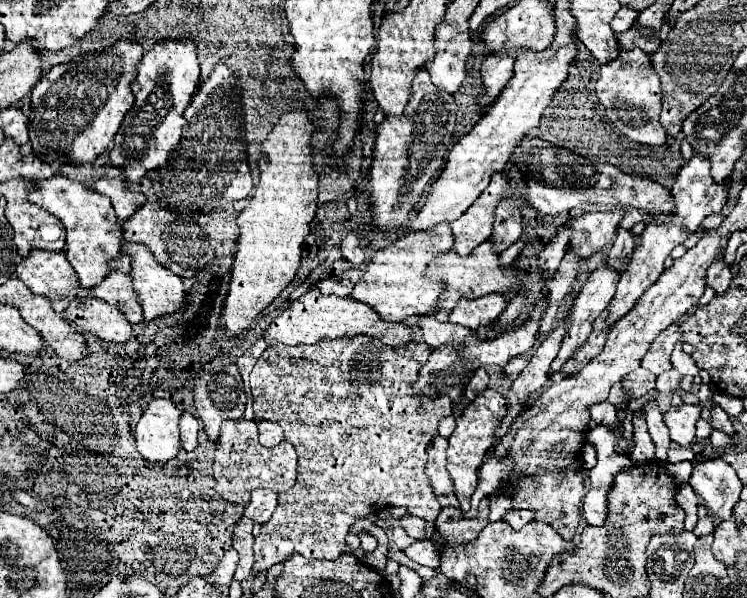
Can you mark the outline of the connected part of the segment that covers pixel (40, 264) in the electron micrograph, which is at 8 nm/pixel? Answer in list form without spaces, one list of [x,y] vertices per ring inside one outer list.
[[[32,251],[22,263],[18,263],[16,277],[24,281],[32,293],[48,297],[56,313],[62,313],[68,307],[80,287],[76,271],[66,255],[56,251]]]

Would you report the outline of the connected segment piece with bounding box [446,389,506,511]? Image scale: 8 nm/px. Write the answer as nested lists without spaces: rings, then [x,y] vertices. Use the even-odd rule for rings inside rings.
[[[486,389],[456,419],[456,429],[448,439],[448,465],[446,465],[446,469],[454,481],[454,491],[456,491],[456,497],[460,501],[462,511],[470,509],[470,497],[476,489],[476,471],[484,461],[484,453],[494,443],[494,433],[500,427],[504,415],[506,415],[504,397],[496,389]]]

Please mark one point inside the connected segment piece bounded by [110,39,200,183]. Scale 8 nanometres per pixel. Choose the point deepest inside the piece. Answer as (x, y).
(167, 77)

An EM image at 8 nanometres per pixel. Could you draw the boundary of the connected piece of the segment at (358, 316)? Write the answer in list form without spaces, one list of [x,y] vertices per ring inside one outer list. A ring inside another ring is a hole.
[[[310,287],[300,299],[296,299],[284,313],[280,313],[270,327],[264,331],[264,339],[268,345],[316,345],[320,339],[336,339],[336,337],[356,337],[356,335],[372,335],[384,341],[390,347],[404,347],[412,341],[414,329],[406,323],[388,323],[384,321],[372,307],[352,297],[336,297],[322,295],[316,287]]]

